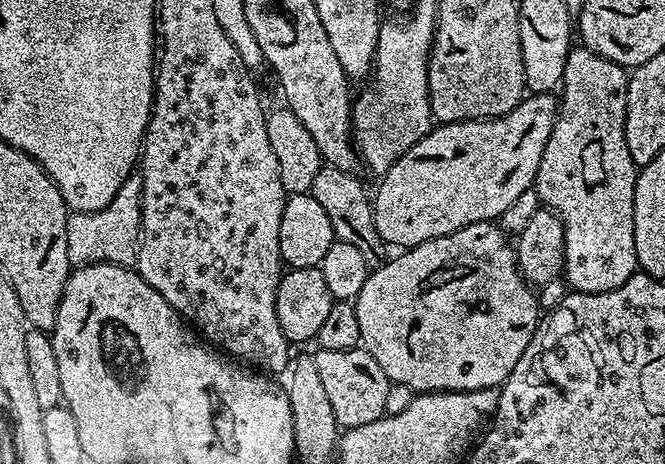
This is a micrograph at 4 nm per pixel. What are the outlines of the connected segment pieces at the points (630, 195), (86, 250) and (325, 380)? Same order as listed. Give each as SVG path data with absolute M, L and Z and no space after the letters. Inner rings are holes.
M576 46L566 58L564 82L558 92L554 130L542 150L534 191L541 205L555 211L564 227L563 279L572 292L609 292L622 286L638 271L634 250L634 186L637 164L626 150L626 94L629 73L590 49Z
M133 174L118 190L118 194L106 206L97 212L78 212L68 217L66 226L69 265L82 264L123 264L132 266L136 263L136 246L140 242L140 177Z
M363 347L350 350L319 350L315 353L319 381L325 390L330 410L341 429L366 426L386 414L386 396L390 387L388 376Z

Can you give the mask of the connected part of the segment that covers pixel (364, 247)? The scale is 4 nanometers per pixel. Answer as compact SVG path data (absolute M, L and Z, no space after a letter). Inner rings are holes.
M322 166L314 178L310 195L322 205L322 210L326 210L326 218L330 218L330 226L334 230L336 239L350 242L350 246L355 246L362 253L362 258L366 258L366 266L369 270L381 268L388 261L390 248L384 243L374 226L370 192L364 189L356 174Z

